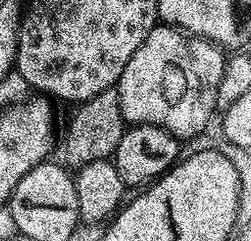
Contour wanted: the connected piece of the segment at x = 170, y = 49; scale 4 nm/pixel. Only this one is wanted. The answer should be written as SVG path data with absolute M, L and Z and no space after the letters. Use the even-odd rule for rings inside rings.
M153 27L151 33L147 33L143 45L135 49L131 61L127 61L115 88L119 97L119 109L126 124L142 123L161 127L178 141L193 139L202 134L208 128L205 126L213 119L213 111L218 110L217 94L219 81L223 81L226 58L226 52L218 44L209 43L199 35L188 35L178 27Z

